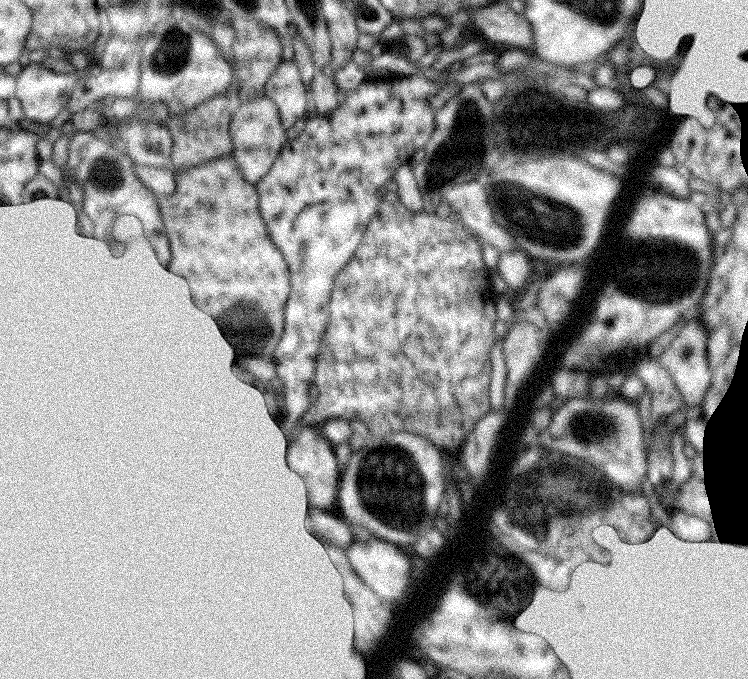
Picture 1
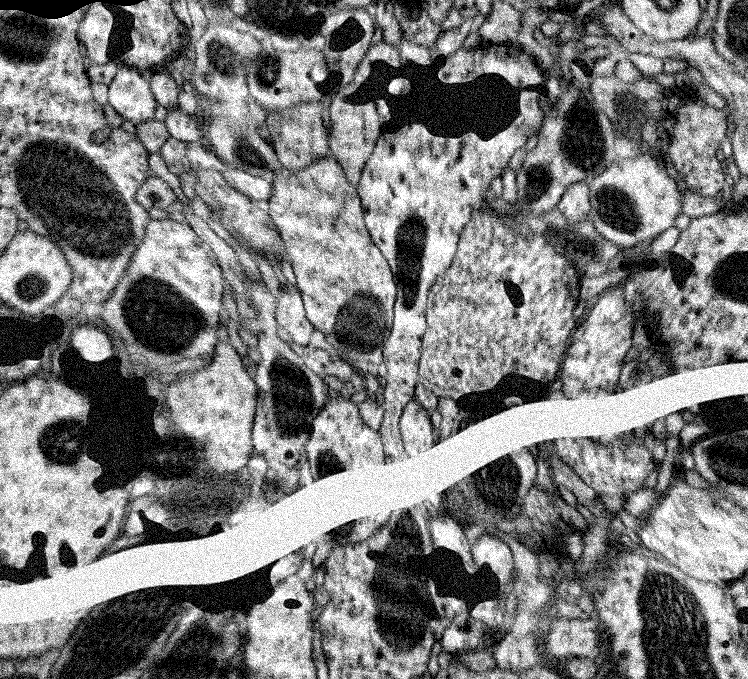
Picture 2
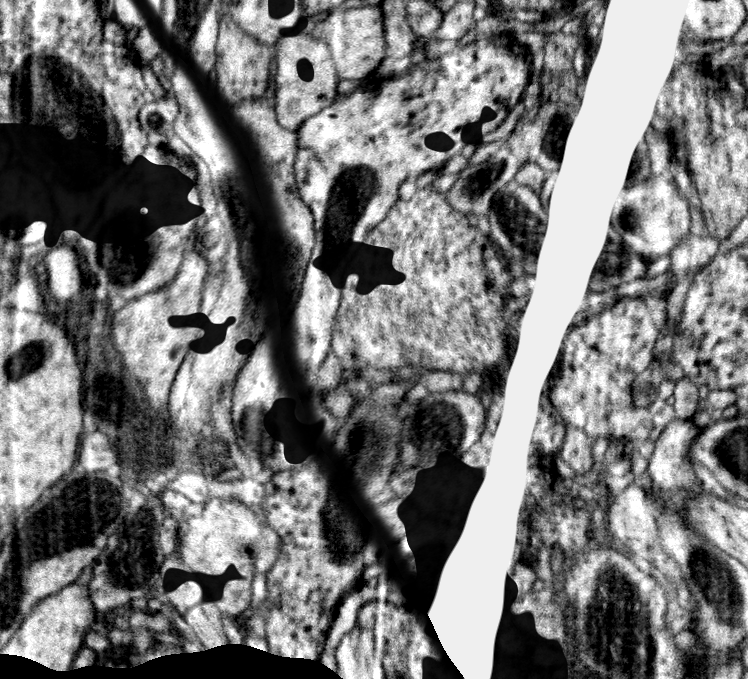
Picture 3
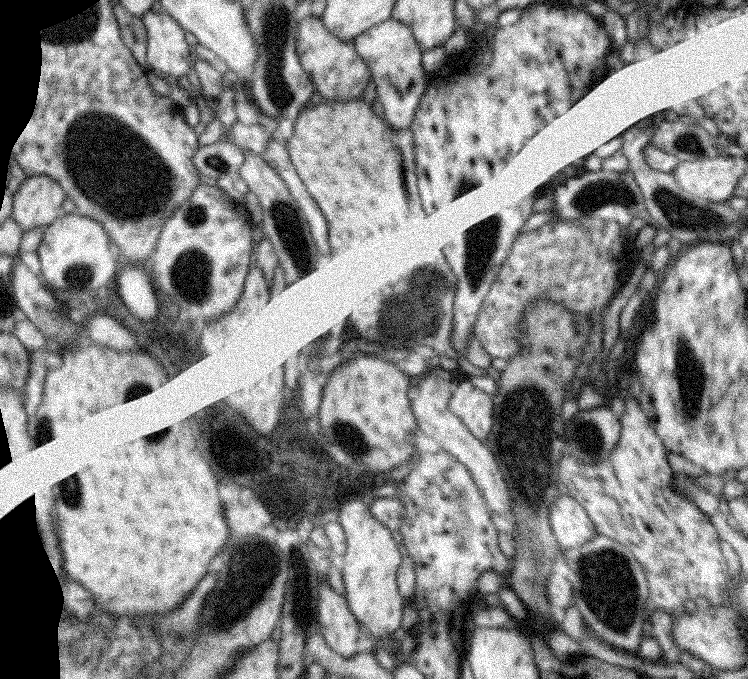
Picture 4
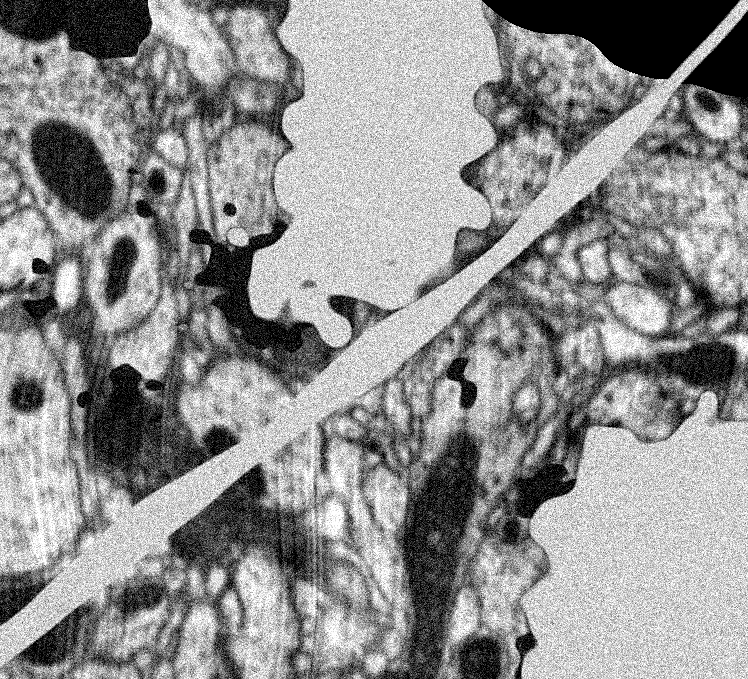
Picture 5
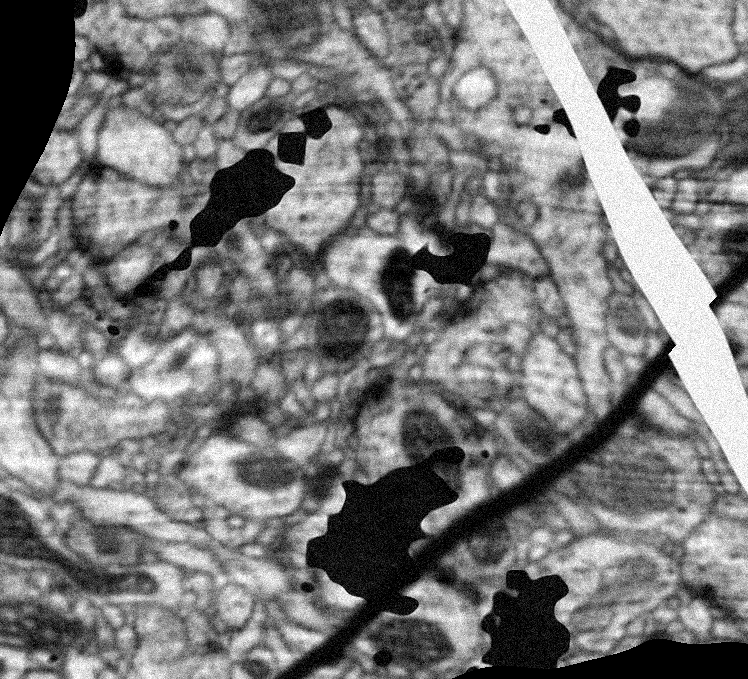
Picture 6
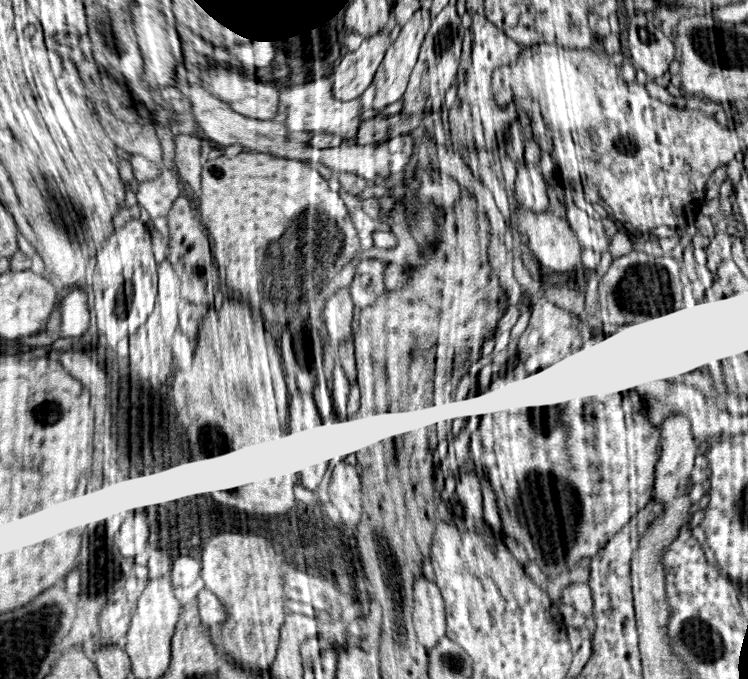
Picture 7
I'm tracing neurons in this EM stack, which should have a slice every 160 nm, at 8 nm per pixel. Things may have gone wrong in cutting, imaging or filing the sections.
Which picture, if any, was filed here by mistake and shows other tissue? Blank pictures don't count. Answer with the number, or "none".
6

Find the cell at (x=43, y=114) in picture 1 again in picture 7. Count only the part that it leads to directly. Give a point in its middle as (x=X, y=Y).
(x=57, y=8)

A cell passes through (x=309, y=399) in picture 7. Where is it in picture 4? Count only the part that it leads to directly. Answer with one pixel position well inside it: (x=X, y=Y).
(x=438, y=422)

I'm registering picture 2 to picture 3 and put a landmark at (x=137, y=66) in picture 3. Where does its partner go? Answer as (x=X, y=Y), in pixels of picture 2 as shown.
(x=146, y=149)

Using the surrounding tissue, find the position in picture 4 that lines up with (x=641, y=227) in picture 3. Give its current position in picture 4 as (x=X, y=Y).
(x=704, y=184)

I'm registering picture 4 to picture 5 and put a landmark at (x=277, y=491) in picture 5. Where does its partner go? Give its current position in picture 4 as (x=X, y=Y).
(x=374, y=432)

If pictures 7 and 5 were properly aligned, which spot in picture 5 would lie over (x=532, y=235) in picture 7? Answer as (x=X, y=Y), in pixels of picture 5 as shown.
(x=593, y=294)

